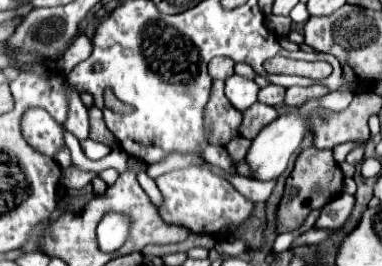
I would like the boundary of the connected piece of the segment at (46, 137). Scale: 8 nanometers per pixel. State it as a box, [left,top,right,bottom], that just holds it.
[21,107,63,157]

